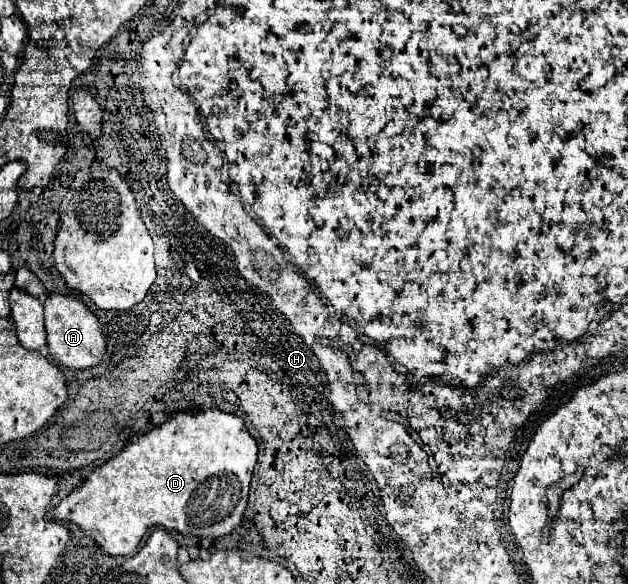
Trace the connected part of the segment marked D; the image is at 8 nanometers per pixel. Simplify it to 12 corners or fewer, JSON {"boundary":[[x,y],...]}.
{"boundary":[[176,412],[60,500],[108,556],[242,520],[258,446]]}

